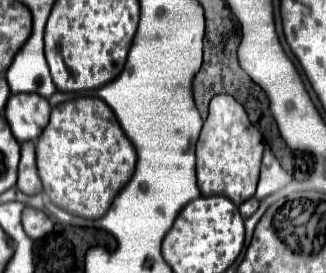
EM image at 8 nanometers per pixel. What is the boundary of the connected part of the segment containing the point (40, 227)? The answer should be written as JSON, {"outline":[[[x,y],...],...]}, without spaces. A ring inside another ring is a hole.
{"outline":[[[26,206],[22,210],[22,226],[24,226],[24,232],[32,240],[38,240],[38,238],[46,236],[54,228],[54,224],[52,224],[52,220],[48,218],[46,212],[36,210],[36,208],[30,208],[30,206]]]}

